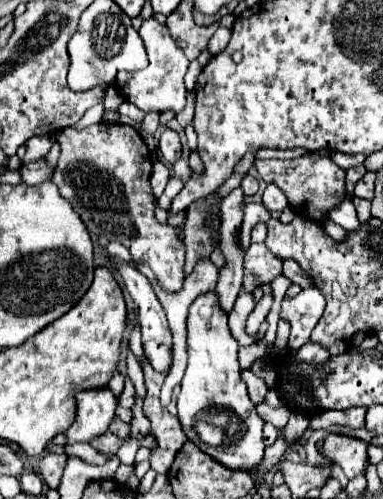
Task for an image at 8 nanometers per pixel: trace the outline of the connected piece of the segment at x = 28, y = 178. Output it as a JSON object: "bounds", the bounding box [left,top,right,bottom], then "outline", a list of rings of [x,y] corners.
{"bounds":[21,158,55,184],"outline":[[[39,158],[39,160],[33,160],[29,164],[21,164],[21,174],[23,174],[23,182],[25,184],[41,184],[41,182],[47,182],[51,180],[55,172],[55,166],[47,164],[45,158]]]}

